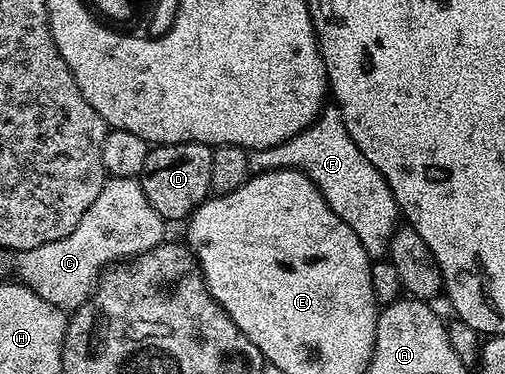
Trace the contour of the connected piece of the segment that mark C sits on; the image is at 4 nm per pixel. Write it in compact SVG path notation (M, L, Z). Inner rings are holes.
M107 177L104 188L100 188L100 196L92 200L92 206L80 216L80 224L64 236L64 240L52 240L52 244L40 244L40 248L19 250L16 258L16 278L23 286L28 287L36 296L48 300L48 304L56 304L56 308L73 312L80 304L84 304L94 292L99 278L104 271L119 263L156 248L167 237L167 223L148 204L148 196L144 196L144 188L138 178Z

